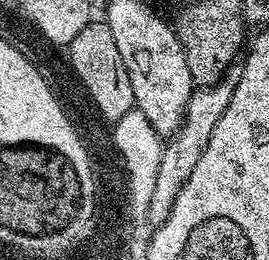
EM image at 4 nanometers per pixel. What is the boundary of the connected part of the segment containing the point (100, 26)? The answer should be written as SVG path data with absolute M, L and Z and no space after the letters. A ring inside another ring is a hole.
M90 20L78 36L66 47L68 58L72 61L72 70L80 77L86 93L92 97L96 110L108 121L115 124L120 117L134 109L134 87L130 85L130 72L126 64L122 64L122 55L118 53L118 44L110 32L107 21Z

